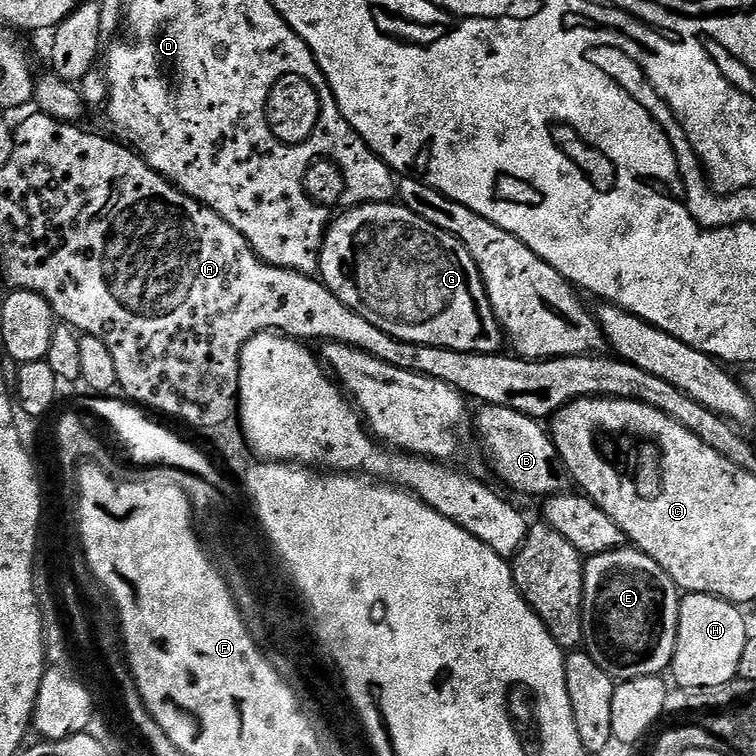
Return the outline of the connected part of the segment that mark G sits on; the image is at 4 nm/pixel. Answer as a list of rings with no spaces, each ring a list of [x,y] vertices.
[[[399,202],[362,204],[355,208],[341,211],[336,219],[329,224],[328,230],[324,234],[322,250],[320,251],[318,276],[322,283],[339,300],[346,302],[346,306],[350,306],[350,310],[354,310],[354,314],[362,314],[362,318],[366,318],[366,322],[371,322],[373,326],[378,326],[378,330],[386,330],[386,334],[390,334],[394,338],[405,340],[406,342],[414,342],[415,344],[429,344],[439,348],[449,348],[459,352],[499,353],[501,351],[500,336],[502,340],[502,329],[500,321],[497,320],[494,310],[490,306],[490,298],[484,285],[484,279],[470,254],[470,250],[458,238],[454,238],[446,230],[438,230],[438,226],[418,218],[418,214],[414,214],[409,208],[405,208]]]

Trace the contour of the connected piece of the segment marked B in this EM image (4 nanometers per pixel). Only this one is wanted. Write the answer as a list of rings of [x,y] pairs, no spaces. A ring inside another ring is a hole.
[[[483,405],[476,416],[476,432],[497,474],[516,492],[547,498],[573,487],[572,471],[556,449],[549,429],[539,420],[506,406]]]

